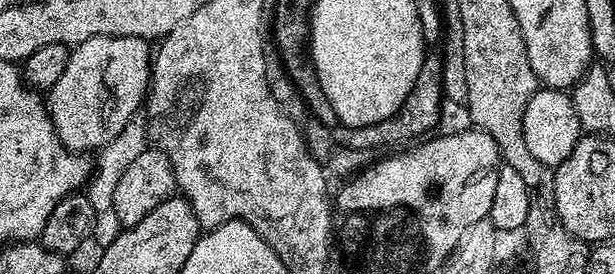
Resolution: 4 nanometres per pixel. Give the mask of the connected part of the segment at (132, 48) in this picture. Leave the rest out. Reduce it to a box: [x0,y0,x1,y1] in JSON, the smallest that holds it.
[48,35,152,153]

